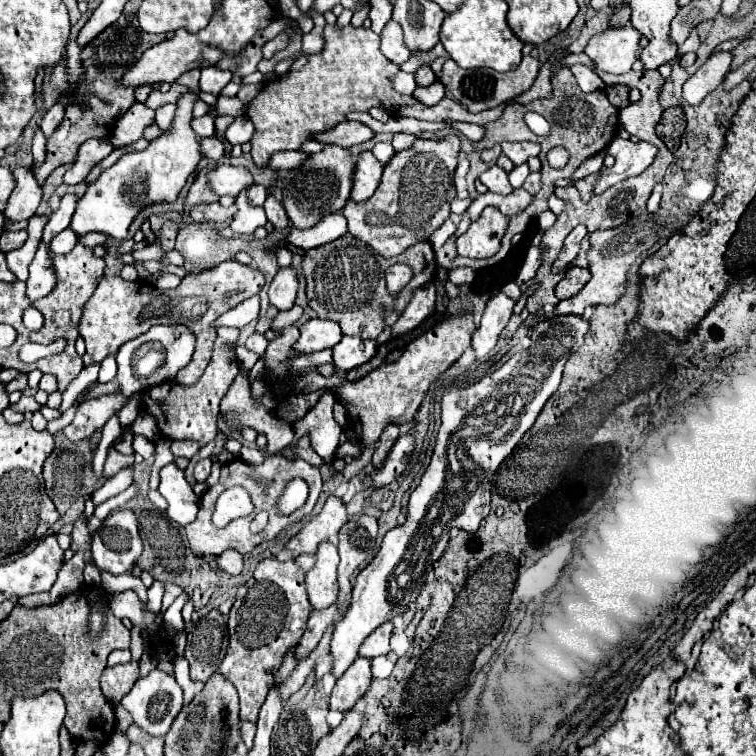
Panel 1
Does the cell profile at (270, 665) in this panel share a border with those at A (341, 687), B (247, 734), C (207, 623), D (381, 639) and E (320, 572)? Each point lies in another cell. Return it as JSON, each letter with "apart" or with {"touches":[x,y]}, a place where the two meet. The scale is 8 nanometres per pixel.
{"A":"apart","B":{"touches":[248,721]},"C":{"touches":[228,643]},"D":"apart","E":{"touches":[307,593]}}

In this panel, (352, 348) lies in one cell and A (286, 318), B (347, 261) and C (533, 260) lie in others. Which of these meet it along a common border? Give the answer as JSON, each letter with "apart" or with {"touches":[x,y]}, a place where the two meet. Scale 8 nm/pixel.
{"A":"apart","B":{"touches":[359,336]},"C":"apart"}

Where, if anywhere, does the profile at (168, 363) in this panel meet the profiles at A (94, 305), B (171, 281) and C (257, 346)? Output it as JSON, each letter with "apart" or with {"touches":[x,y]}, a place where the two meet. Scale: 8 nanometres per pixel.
{"A":{"touches":[166,324]},"B":"apart","C":"apart"}

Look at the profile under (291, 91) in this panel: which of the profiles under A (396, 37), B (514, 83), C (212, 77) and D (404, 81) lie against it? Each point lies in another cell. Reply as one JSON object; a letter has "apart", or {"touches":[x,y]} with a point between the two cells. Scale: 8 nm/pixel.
{"A":{"touches":[384,54]},"B":{"touches":[471,111]},"C":"apart","D":{"touches":[396,88]}}

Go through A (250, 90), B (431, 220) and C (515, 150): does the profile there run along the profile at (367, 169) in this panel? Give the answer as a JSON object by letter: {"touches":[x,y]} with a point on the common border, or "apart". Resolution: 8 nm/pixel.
{"A":"apart","B":{"touches":[374,190]},"C":"apart"}

